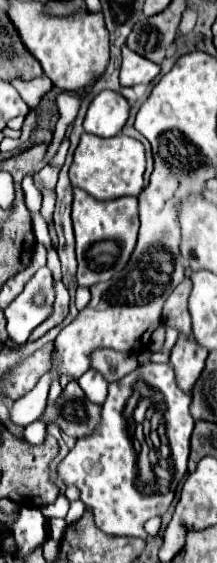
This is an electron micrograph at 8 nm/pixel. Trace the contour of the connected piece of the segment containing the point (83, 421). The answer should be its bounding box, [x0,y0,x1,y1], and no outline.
[40,380,102,438]

